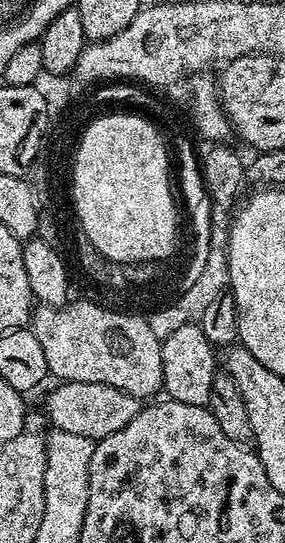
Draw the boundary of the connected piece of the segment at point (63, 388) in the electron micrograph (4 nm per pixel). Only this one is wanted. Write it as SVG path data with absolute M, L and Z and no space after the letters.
M86 382L56 383L57 387L49 394L45 402L45 414L49 417L49 426L54 430L75 432L75 436L87 436L94 440L111 436L111 432L119 432L135 420L141 411L142 403L135 396L123 392L119 388L111 388L111 384L87 384Z

